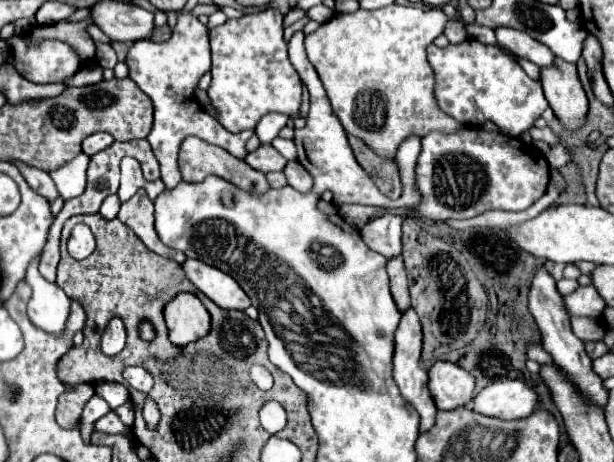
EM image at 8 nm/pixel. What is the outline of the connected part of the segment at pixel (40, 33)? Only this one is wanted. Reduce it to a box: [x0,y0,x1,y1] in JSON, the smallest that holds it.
[28,18,94,62]

